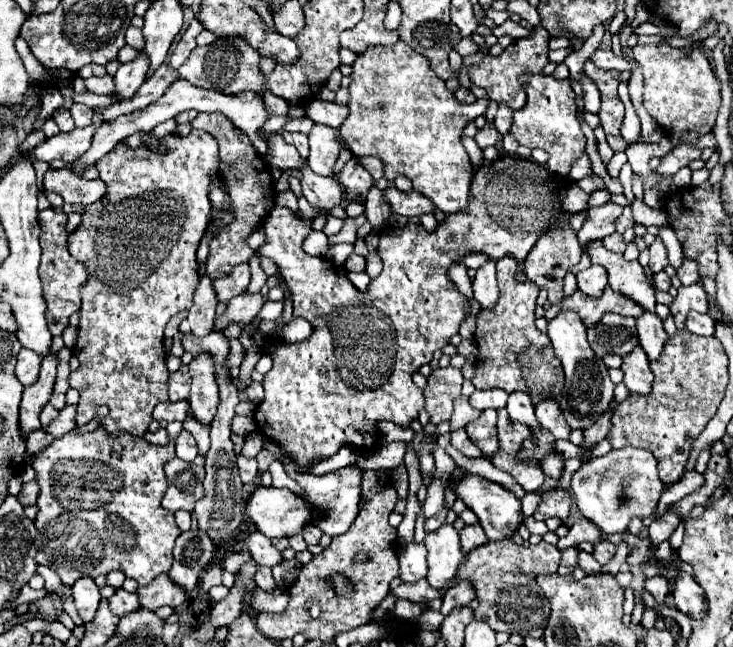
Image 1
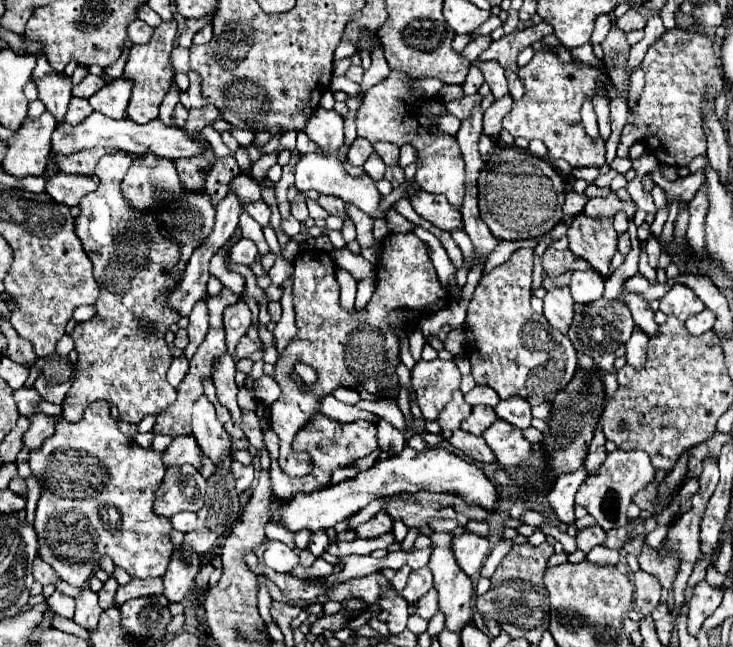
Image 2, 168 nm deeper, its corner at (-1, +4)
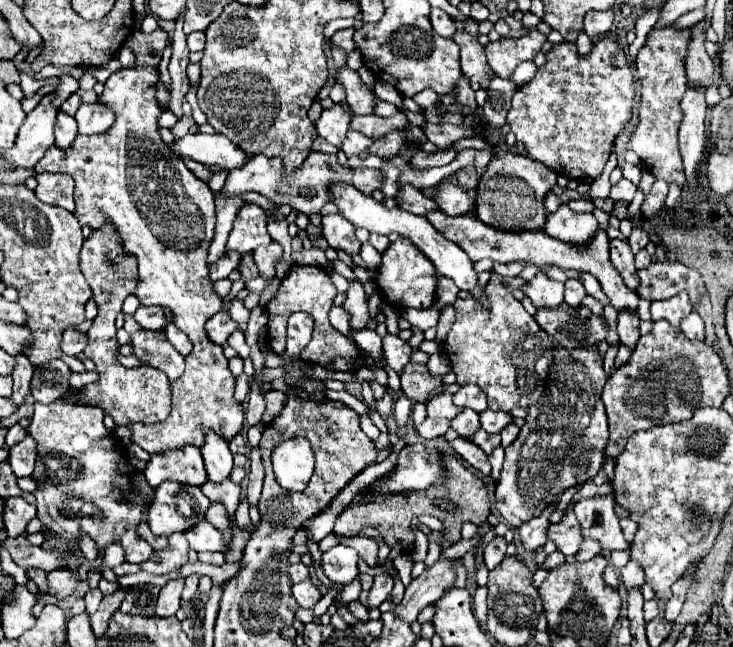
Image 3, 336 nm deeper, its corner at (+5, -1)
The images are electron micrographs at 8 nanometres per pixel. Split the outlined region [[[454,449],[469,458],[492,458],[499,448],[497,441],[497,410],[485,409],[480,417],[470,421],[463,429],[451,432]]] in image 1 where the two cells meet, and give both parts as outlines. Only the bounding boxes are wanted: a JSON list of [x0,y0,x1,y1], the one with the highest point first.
[[464,409,499,460],[450,429,483,458]]

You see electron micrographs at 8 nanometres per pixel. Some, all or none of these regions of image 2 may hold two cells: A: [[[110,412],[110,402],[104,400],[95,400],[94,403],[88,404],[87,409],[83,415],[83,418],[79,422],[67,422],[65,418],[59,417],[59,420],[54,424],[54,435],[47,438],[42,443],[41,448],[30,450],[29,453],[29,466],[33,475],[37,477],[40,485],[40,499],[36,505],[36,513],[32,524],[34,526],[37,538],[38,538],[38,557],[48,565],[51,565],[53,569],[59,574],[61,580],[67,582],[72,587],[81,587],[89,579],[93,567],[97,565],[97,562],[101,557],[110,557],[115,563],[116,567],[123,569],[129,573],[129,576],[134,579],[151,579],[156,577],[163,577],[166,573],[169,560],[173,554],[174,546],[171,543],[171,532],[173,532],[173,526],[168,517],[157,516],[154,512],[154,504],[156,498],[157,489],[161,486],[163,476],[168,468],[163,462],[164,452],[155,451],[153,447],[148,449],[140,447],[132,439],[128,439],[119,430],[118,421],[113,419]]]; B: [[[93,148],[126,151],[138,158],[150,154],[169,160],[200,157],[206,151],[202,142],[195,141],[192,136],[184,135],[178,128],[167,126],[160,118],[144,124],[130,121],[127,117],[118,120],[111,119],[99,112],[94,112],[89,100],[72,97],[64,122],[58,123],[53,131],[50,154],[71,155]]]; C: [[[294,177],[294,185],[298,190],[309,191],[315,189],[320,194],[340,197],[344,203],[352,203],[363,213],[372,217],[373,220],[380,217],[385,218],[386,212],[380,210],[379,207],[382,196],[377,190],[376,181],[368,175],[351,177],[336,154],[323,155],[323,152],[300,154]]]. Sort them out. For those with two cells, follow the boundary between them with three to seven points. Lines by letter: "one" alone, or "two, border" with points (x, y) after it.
A: one
B: two, border (93, 112), (78, 124), (73, 125), (64, 122)
C: one

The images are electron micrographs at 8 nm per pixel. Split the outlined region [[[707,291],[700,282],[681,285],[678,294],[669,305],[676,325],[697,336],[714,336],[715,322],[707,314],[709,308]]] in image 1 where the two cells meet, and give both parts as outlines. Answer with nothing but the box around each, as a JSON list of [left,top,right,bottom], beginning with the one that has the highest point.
[[669,282,709,327],[684,311,715,336]]

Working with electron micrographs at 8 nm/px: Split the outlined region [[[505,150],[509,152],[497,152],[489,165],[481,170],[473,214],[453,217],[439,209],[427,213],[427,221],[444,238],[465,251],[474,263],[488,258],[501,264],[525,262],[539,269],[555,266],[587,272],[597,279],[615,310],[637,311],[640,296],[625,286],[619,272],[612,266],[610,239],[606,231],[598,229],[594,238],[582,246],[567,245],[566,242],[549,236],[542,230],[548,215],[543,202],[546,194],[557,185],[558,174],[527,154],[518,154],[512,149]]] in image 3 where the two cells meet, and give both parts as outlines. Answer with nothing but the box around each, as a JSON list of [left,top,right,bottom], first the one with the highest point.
[[473,149,558,231],[427,209,640,311]]

